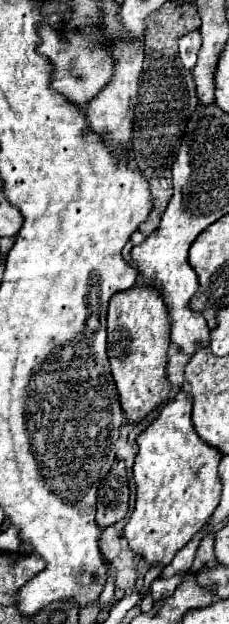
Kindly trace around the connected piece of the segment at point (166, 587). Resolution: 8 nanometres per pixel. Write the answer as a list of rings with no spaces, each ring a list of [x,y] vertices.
[[[188,571],[176,573],[176,575],[168,577],[168,579],[162,579],[162,577],[156,579],[156,581],[152,583],[152,587],[150,587],[150,595],[154,597],[154,601],[160,601],[160,599],[166,599],[166,597],[172,597],[172,595],[174,595],[174,589],[184,581],[186,573],[188,573]]]

